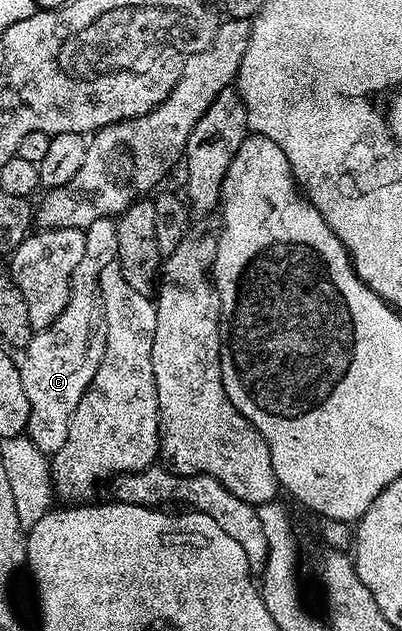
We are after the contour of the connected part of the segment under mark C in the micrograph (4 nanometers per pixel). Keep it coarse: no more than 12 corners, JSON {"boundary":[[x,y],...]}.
{"boundary":[[116,219],[86,253],[58,321],[19,356],[26,436],[44,456],[106,353],[100,274],[117,262]]}

